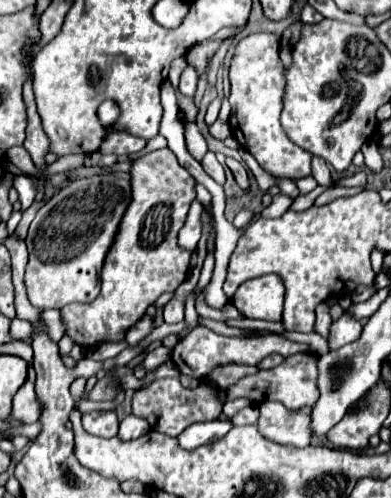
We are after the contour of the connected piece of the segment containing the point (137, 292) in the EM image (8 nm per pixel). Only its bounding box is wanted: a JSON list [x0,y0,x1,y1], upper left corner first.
[61,149,195,349]

